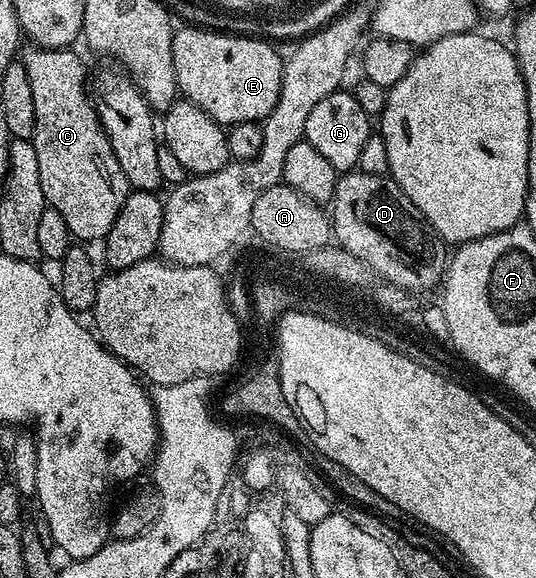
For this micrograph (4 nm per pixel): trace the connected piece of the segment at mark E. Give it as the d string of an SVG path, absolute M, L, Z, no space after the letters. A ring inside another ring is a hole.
M183 26L183 29L180 27L176 31L173 38L173 70L178 91L221 125L262 122L271 115L273 106L277 106L283 81L284 57L279 57L275 53L276 45L266 39L251 34L226 34L223 30L208 30L200 26Z

